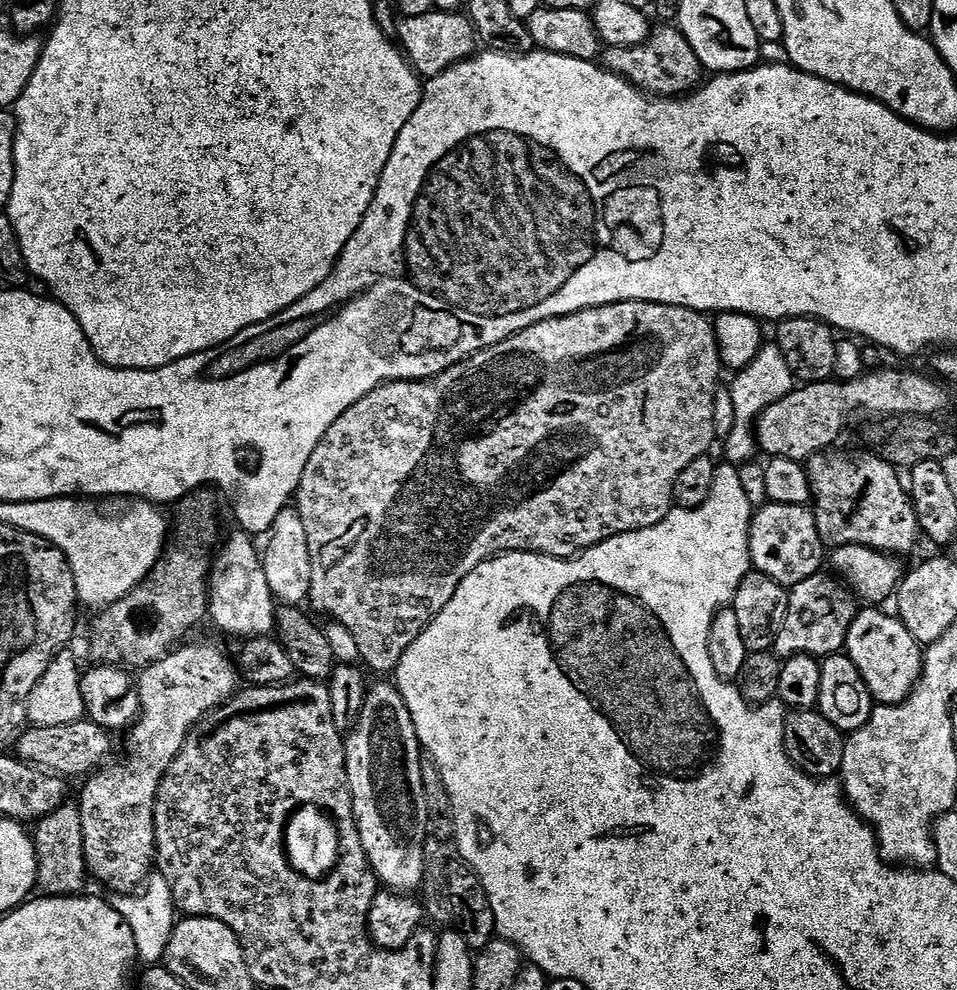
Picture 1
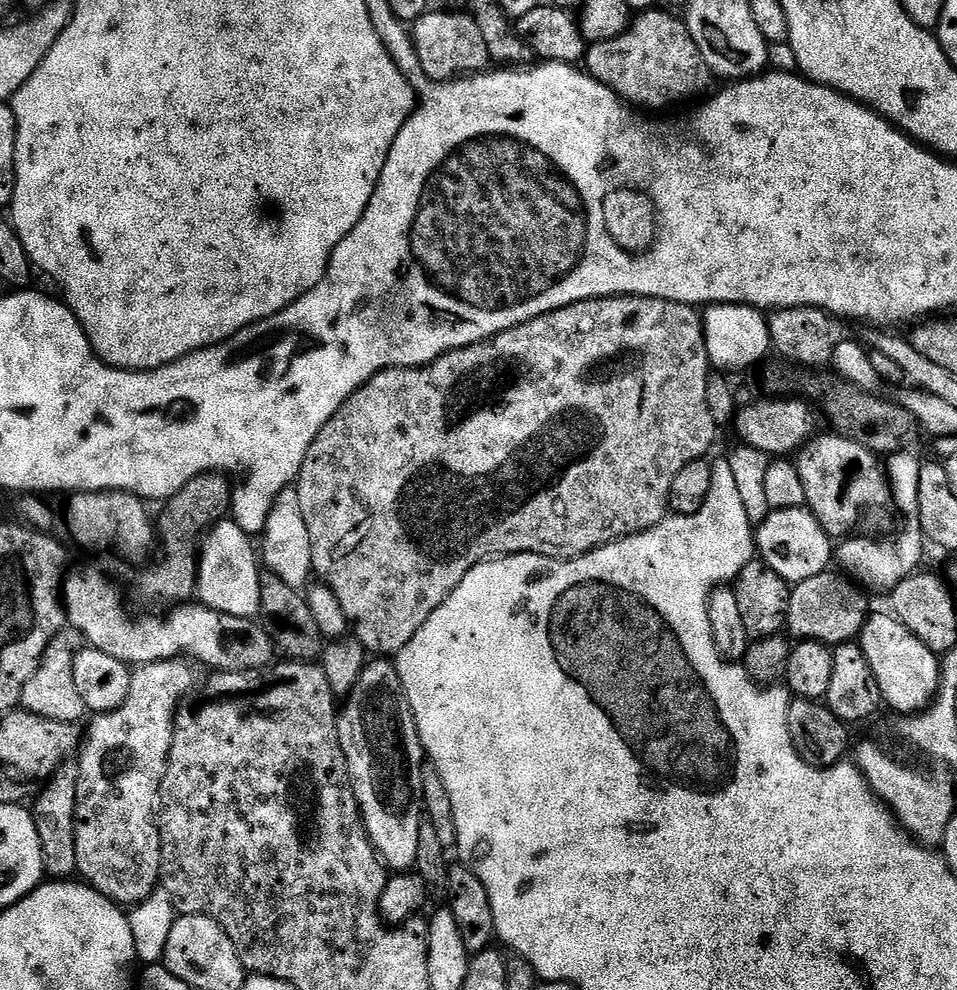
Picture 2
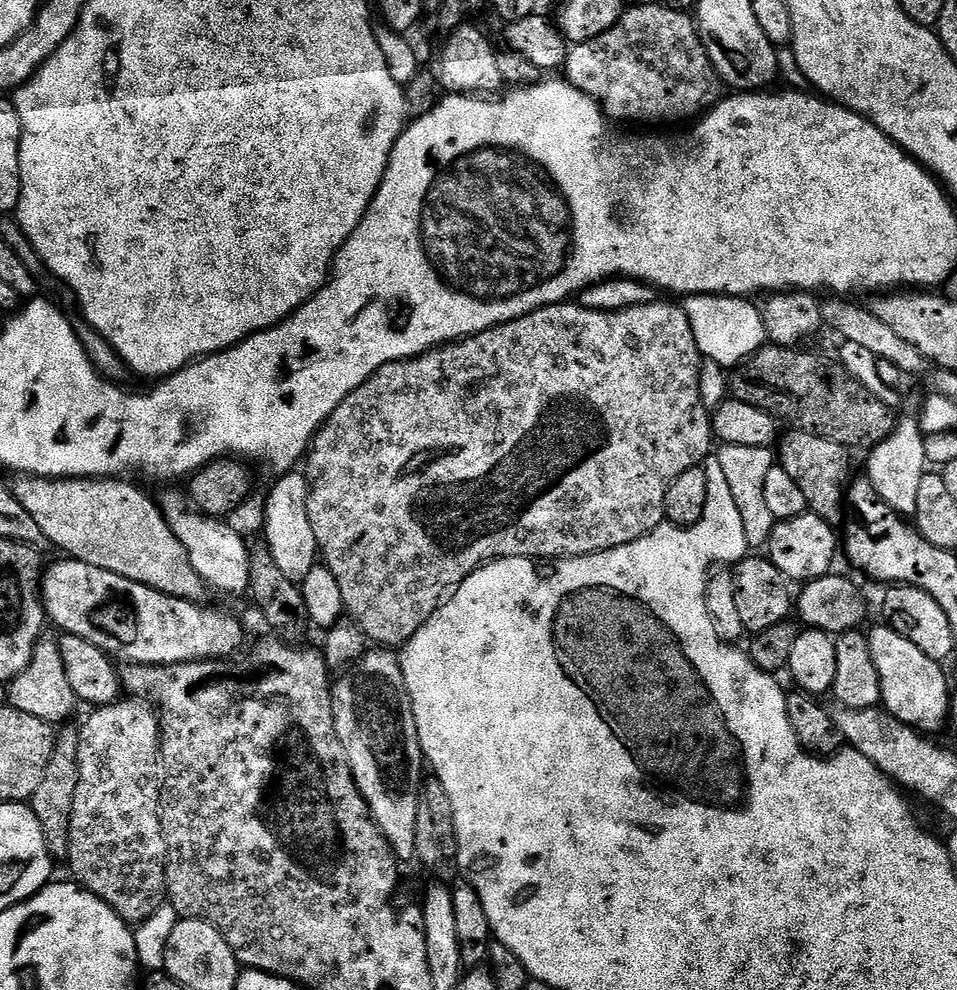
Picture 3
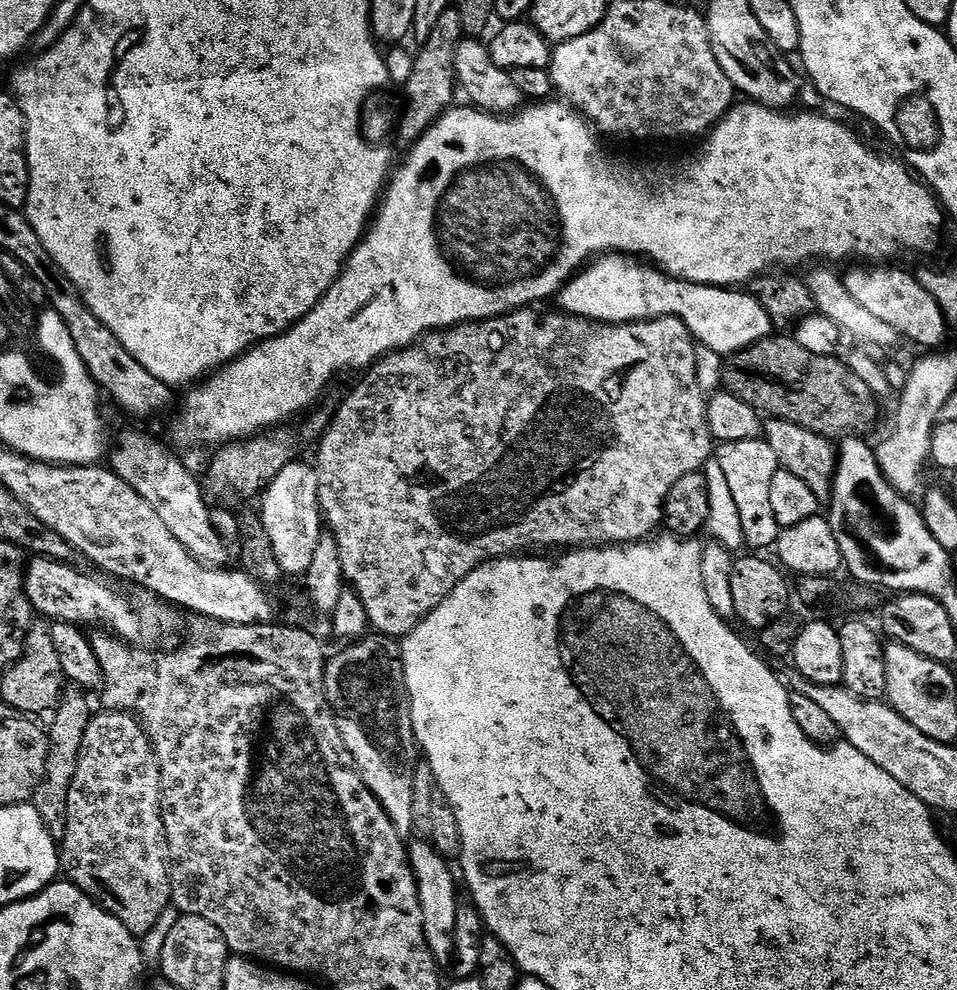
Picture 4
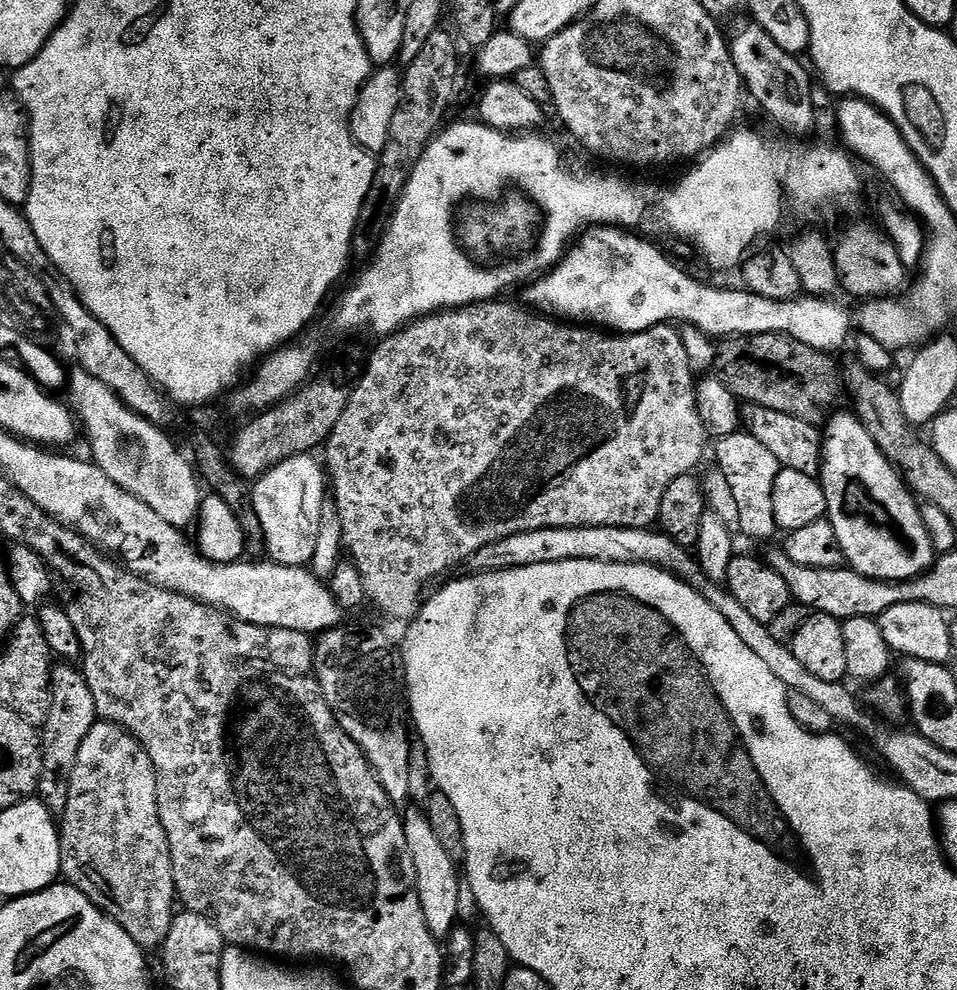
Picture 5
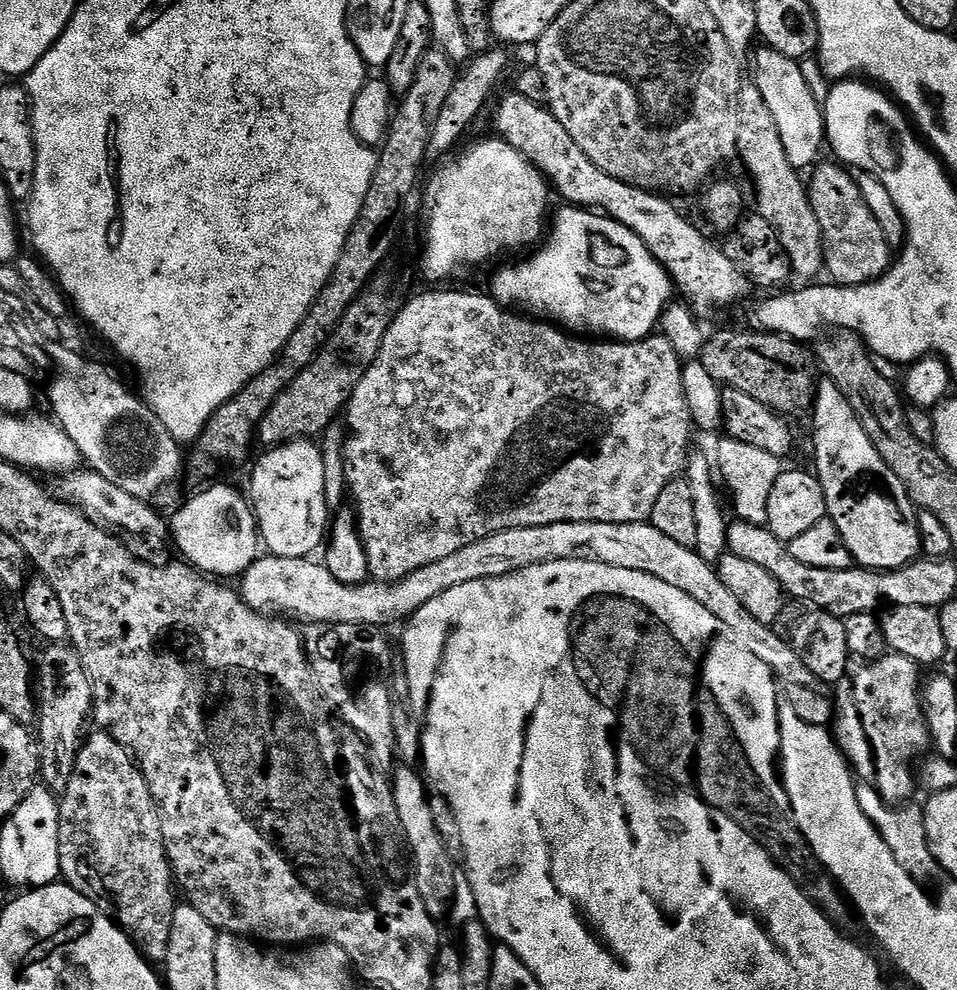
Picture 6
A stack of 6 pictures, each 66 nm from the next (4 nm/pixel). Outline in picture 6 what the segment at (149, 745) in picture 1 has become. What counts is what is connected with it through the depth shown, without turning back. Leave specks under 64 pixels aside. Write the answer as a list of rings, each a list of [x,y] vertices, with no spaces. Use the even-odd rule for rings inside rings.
[[[93,731],[80,747],[70,786],[59,797],[58,803],[58,854],[63,883],[78,890],[90,898],[90,902],[107,912],[124,929],[145,960],[167,961],[178,896],[174,891],[174,873],[172,863],[168,861],[168,847],[164,844],[160,811],[156,808],[150,786],[132,753],[107,732]]]

